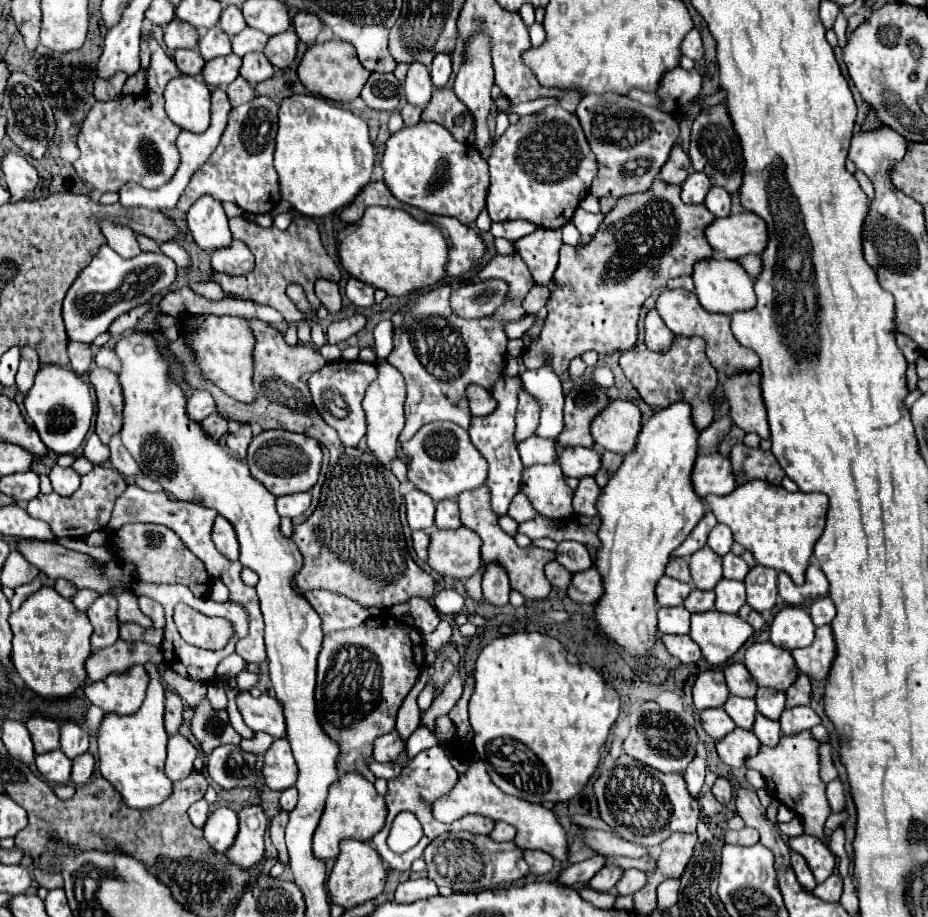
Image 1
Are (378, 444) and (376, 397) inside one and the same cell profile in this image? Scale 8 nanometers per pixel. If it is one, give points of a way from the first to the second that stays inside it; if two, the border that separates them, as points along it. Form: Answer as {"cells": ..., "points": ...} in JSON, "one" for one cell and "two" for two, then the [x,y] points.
{"cells":"one","points":[[379,423]]}

